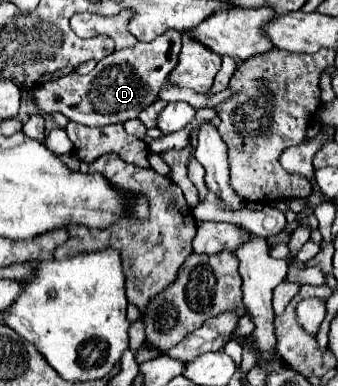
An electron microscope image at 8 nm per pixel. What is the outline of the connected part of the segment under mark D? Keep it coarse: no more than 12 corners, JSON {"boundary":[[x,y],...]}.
{"boundary":[[182,34],[114,50],[90,74],[42,82],[34,104],[84,126],[158,100]]}

